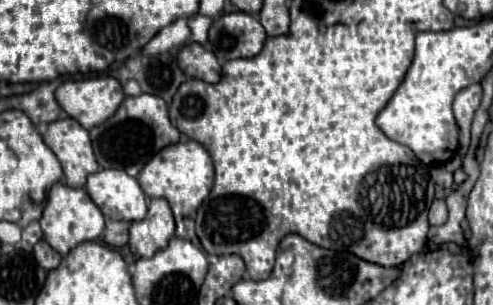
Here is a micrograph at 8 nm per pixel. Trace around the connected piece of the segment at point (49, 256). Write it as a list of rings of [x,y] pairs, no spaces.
[[[40,240],[40,242],[34,246],[34,258],[36,258],[36,262],[38,262],[44,270],[56,268],[56,266],[60,264],[60,260],[62,260],[62,256],[60,256],[56,250],[52,250],[52,246],[50,246],[46,240]]]

